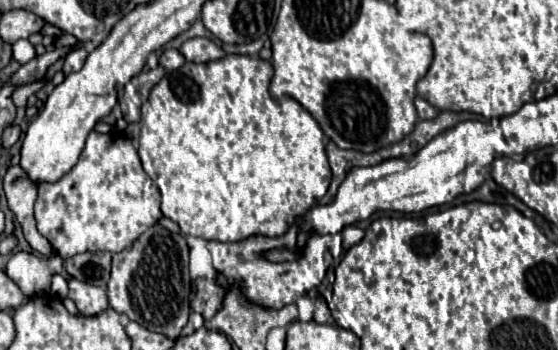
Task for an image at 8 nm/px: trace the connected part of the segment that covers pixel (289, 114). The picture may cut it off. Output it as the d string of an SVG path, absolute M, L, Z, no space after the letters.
M226 55L218 61L208 63L186 63L176 71L170 71L162 77L162 81L152 89L148 101L142 105L142 119L140 119L140 141L138 141L138 155L142 159L144 171L152 177L154 185L162 193L162 213L164 217L176 221L180 225L180 231L184 235L194 235L202 239L214 239L222 243L236 243L244 241L252 235L266 235L266 237L280 237L284 235L310 205L314 205L320 197L326 195L330 185L330 165L324 151L324 133L316 119L298 103L286 97L284 99L272 99L268 93L270 75L274 75L272 63L264 61L260 57L244 57L244 55Z

